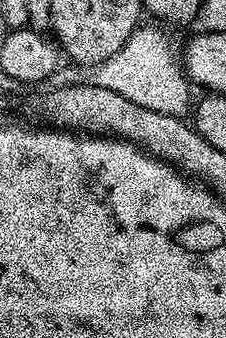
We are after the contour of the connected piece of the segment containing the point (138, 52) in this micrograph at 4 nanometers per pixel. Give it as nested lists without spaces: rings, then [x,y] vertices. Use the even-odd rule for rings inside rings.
[[[140,27],[129,35],[125,47],[109,59],[94,66],[93,83],[105,87],[108,91],[117,91],[124,99],[130,99],[149,111],[161,111],[161,115],[173,115],[186,118],[193,105],[193,86],[187,79],[181,64],[180,50],[175,50],[171,37],[159,29]]]

